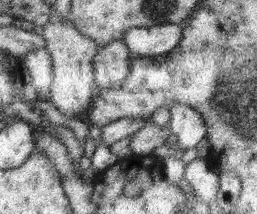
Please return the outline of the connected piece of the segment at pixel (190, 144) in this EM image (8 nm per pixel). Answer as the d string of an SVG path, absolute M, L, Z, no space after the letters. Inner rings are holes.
M174 104L170 109L169 127L178 149L196 148L207 137L207 127L202 115L188 104Z

